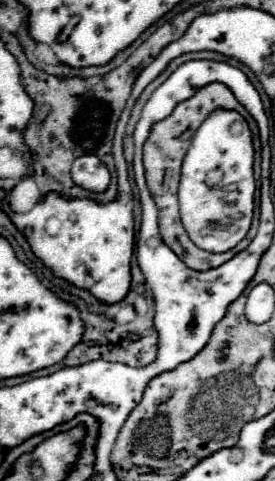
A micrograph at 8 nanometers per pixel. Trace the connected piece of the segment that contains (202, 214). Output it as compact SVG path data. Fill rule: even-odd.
M218 109L208 115L208 119L200 125L200 129L194 133L192 145L184 157L181 174L180 189L180 218L188 237L204 251L228 251L234 245L238 245L252 221L254 213L254 147L252 147L252 135L244 121L244 117L236 111L224 111ZM232 123L242 123L242 131L238 135L232 135L230 127ZM210 169L222 169L224 177L218 187L208 189L204 183L204 177Z

